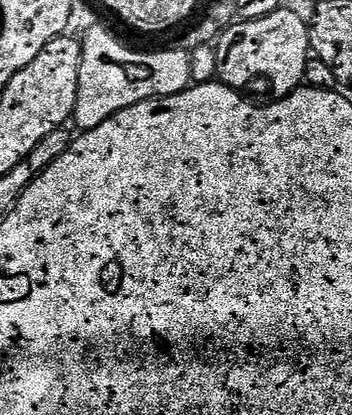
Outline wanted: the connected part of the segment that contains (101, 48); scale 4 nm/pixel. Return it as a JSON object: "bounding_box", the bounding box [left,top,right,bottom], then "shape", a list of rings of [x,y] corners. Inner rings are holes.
{"bounding_box":[74,25,193,130],"shape":[[[104,25],[94,26],[82,37],[82,44],[84,55],[74,114],[77,130],[93,129],[126,107],[134,107],[153,97],[169,97],[193,84],[192,59],[187,49],[173,47],[157,53],[139,53],[123,45]]]}

